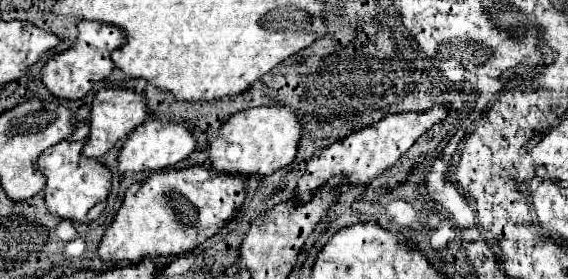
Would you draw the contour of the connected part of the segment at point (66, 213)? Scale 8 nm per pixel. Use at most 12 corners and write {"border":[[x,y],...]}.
{"border":[[82,141],[38,157],[52,215],[78,223],[100,217],[110,171],[82,157]]}

